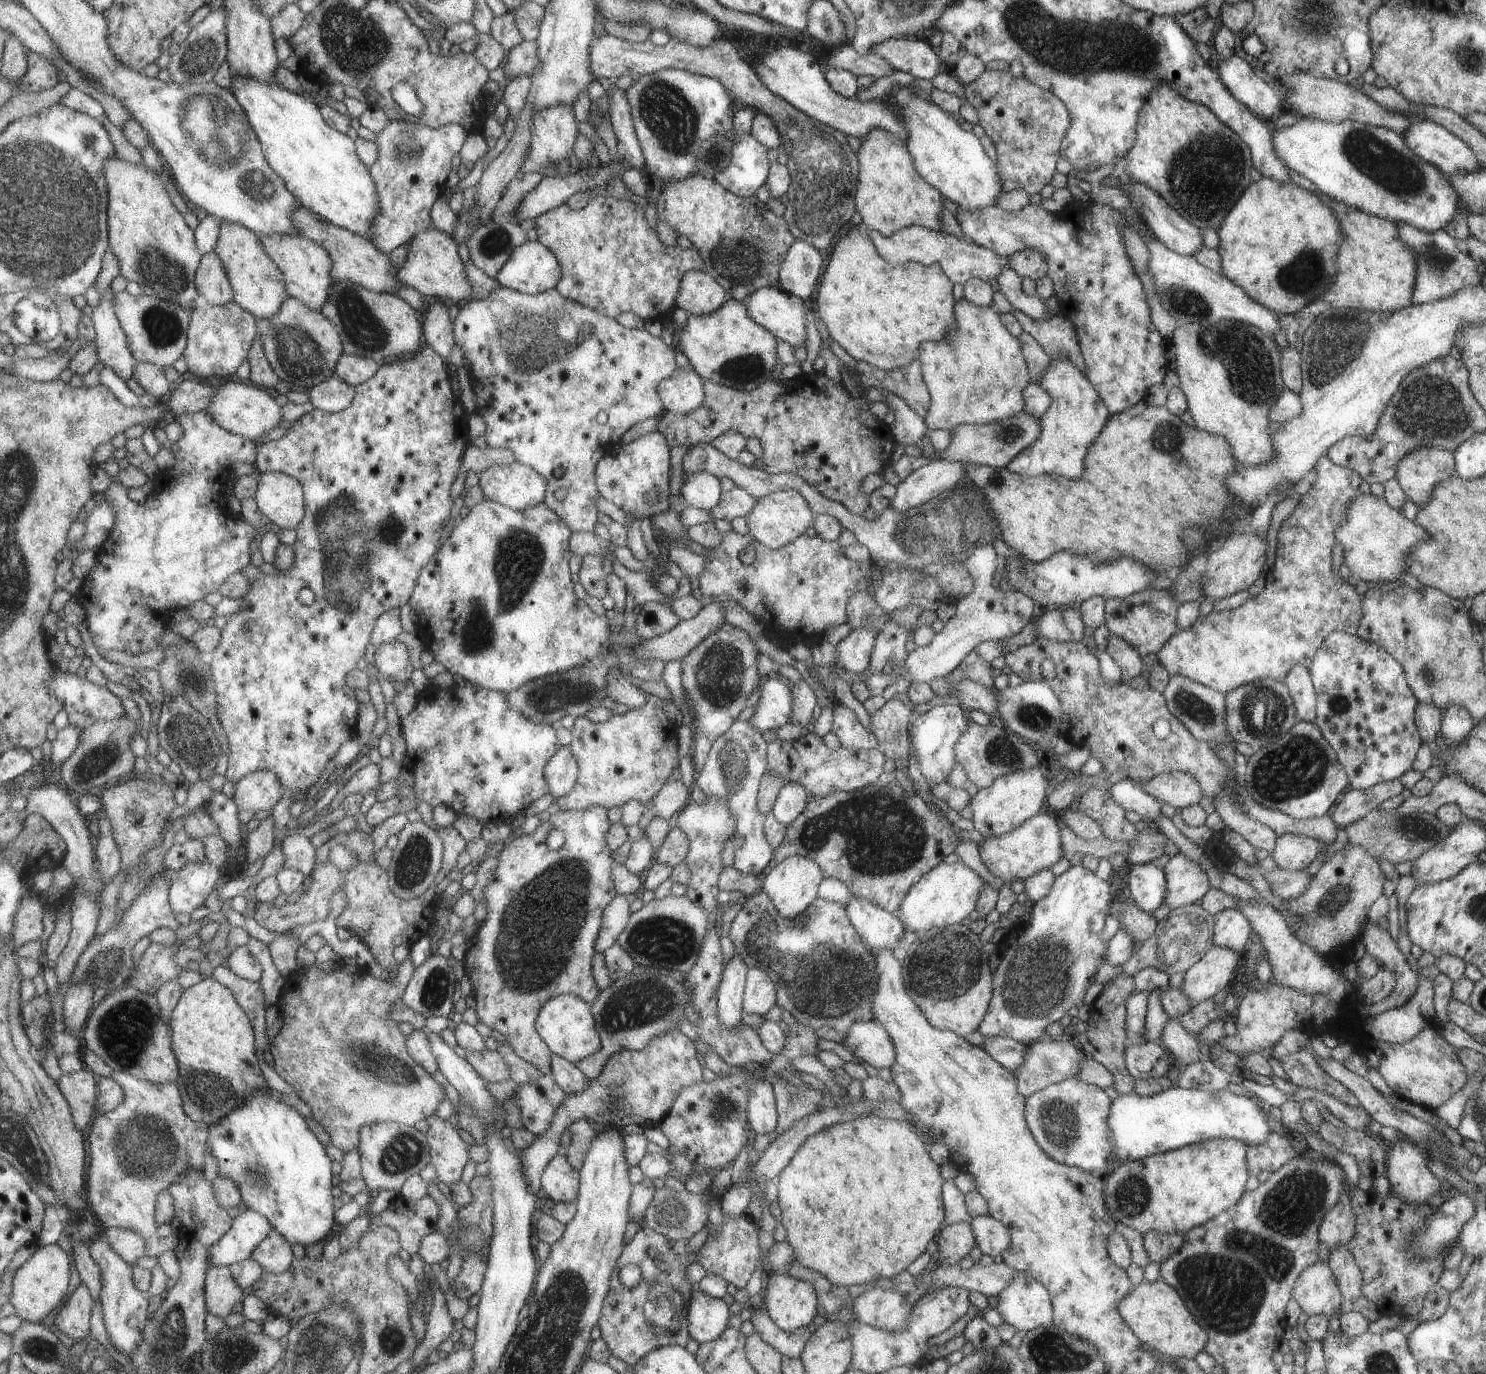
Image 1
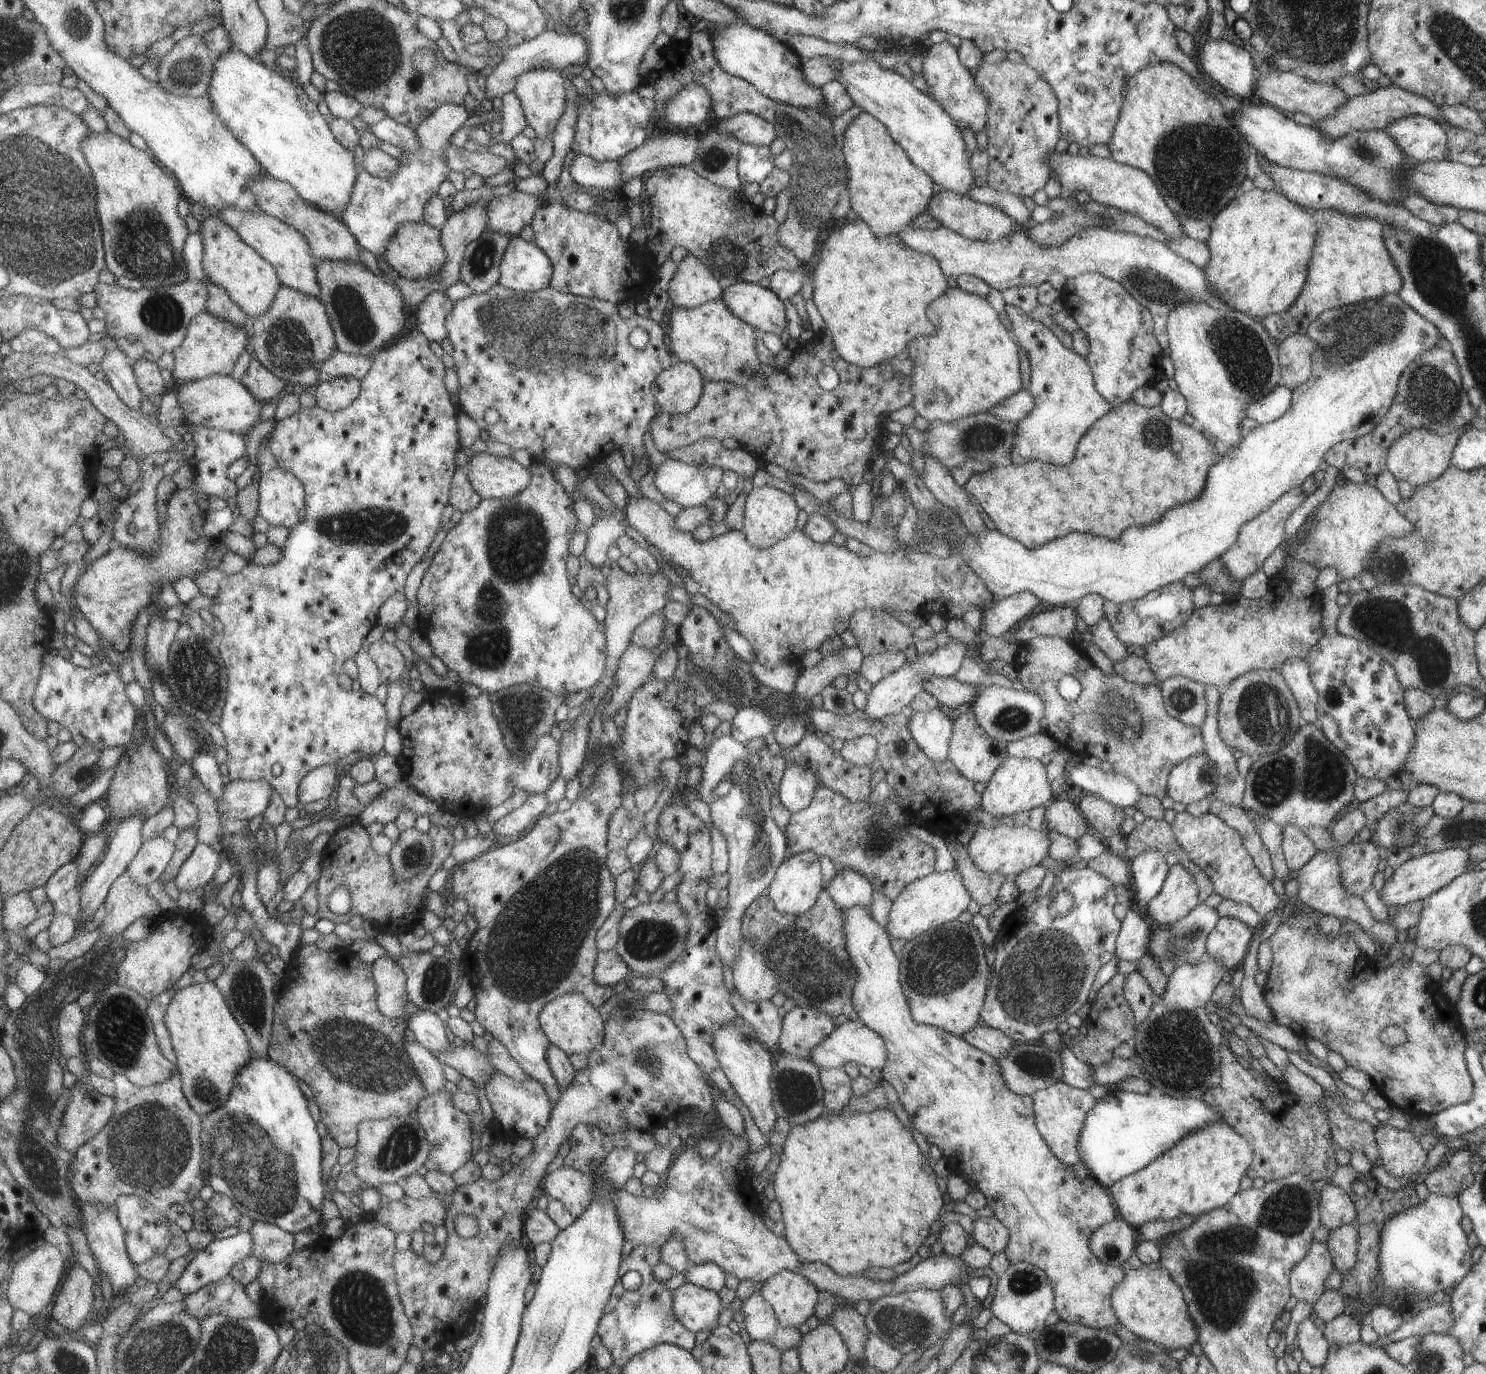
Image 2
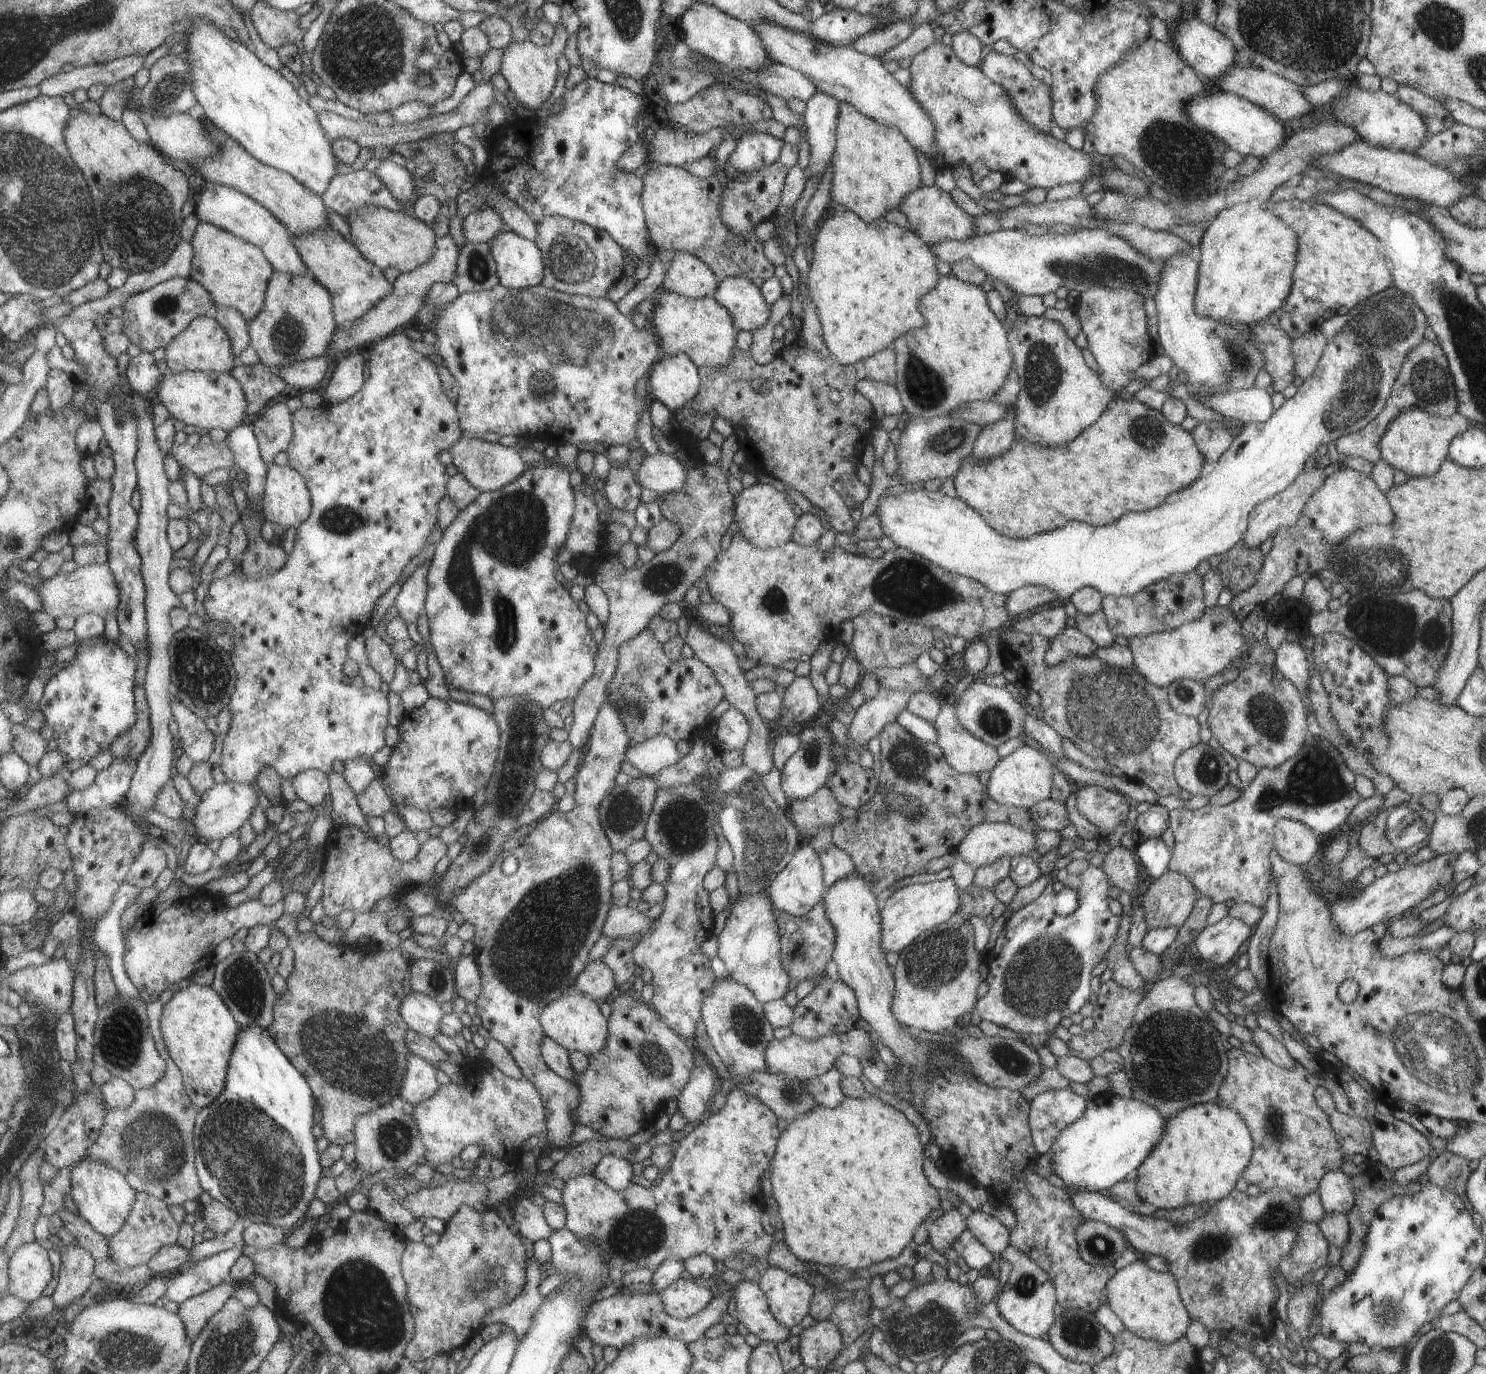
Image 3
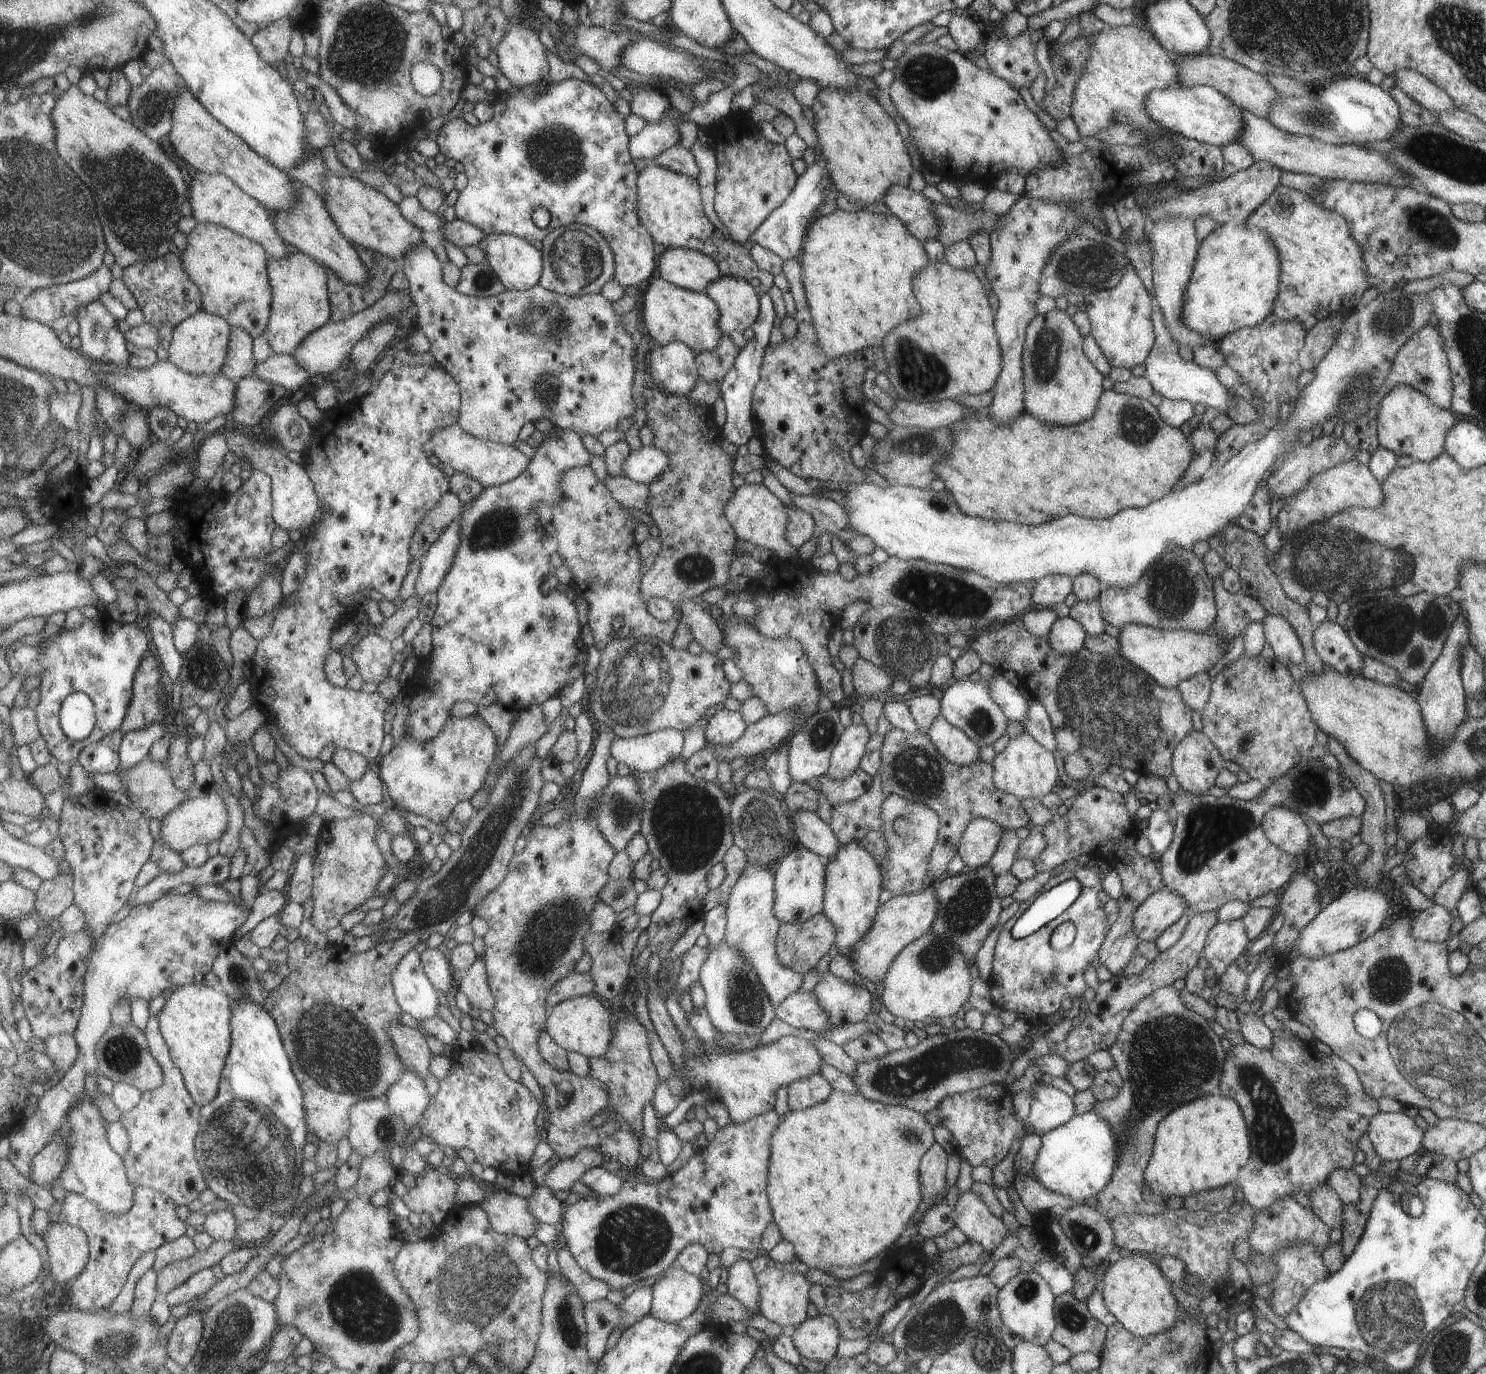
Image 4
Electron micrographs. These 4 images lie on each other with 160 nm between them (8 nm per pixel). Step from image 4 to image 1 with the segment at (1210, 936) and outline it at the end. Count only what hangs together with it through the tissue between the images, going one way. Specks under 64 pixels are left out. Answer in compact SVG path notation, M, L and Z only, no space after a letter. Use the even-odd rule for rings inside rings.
M1225 909L1214 914L1212 944L1243 954L1245 942L1250 940L1251 922L1237 909Z

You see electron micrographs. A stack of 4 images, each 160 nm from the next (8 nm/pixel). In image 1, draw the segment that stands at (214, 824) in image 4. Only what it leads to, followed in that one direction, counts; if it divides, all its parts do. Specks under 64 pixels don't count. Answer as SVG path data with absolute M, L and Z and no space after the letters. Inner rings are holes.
M253 771L234 788L234 801L245 810L272 810L282 799L284 786L280 778L269 771Z

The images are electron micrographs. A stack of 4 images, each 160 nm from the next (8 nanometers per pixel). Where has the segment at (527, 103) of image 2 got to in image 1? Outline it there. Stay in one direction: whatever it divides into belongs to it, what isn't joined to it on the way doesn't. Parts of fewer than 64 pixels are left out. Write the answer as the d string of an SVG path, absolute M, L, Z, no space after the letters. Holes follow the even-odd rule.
M556 104L553 107L545 107L533 115L532 126L532 147L530 158L527 162L521 165L519 174L526 174L530 172L541 172L544 176L553 175L548 170L549 163L560 163L560 160L567 159L567 156L571 154L573 146L575 146L575 140L577 140L577 118L575 118L575 112L573 112L572 104Z

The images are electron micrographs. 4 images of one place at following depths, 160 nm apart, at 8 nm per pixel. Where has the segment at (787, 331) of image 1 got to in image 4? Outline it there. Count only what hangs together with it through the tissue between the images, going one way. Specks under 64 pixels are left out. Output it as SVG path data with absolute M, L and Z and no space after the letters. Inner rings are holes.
M722 275L709 283L704 293L720 308L721 333L742 333L756 322L760 314L759 296L748 281L735 276Z

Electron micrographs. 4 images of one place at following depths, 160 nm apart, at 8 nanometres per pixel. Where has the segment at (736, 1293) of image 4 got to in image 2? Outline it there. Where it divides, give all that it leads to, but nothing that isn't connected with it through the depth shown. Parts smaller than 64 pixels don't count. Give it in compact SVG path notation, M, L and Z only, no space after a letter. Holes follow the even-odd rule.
M755 1292L742 1301L740 1309L743 1312L743 1322L740 1326L745 1328L752 1340L764 1341L775 1345L781 1352L799 1347L803 1335L797 1327L784 1327L776 1321L772 1306Z

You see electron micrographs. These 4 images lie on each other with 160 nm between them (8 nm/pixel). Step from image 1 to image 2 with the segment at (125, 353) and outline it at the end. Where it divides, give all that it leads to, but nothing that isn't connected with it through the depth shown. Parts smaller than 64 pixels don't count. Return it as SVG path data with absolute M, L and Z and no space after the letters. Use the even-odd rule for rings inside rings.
M107 334L102 337L101 341L106 344L108 354L101 362L99 369L102 369L106 374L108 382L119 394L123 403L132 410L140 411L145 395L139 387L133 361L125 356L125 352L117 346L115 339Z

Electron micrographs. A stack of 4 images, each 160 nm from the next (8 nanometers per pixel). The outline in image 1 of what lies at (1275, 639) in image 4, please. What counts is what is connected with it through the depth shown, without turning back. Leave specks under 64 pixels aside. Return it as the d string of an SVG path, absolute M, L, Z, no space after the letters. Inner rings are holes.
M1301 665L1293 666L1281 681L1285 683L1288 692L1292 693L1298 720L1313 723L1316 717L1316 696L1309 669Z

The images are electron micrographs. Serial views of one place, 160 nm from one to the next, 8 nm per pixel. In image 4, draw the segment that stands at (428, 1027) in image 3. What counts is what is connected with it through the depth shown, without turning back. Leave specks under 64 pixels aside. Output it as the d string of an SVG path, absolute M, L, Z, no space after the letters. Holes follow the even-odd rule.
M414 948L397 966L393 985L403 1012L419 1023L439 1014L438 990L425 974L421 954Z

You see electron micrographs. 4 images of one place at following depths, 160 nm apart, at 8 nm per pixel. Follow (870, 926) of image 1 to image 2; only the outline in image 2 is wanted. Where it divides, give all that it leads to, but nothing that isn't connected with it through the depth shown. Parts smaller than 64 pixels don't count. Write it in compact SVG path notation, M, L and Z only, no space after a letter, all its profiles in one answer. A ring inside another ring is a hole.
M836 870L833 880L827 884L825 891L843 912L847 908L853 906L861 906L861 908L869 912L872 902L871 884L853 870Z

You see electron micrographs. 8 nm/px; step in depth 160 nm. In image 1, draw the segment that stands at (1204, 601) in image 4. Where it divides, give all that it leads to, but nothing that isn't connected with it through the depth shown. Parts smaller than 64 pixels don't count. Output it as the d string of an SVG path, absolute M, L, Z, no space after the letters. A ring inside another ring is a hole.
M1147 588L1124 599L1107 599L1104 602L1104 625L1109 634L1129 643L1140 657L1155 654L1177 631L1176 610L1180 604L1169 589Z

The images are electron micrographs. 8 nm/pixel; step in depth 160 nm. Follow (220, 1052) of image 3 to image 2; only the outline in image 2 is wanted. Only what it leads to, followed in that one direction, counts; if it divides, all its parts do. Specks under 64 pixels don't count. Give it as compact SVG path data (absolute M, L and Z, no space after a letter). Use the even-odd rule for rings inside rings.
M214 981L177 990L165 1021L176 1053L177 1068L182 1073L184 1094L194 1112L203 1118L209 1116L229 1103L236 1077L252 1060L249 1038Z

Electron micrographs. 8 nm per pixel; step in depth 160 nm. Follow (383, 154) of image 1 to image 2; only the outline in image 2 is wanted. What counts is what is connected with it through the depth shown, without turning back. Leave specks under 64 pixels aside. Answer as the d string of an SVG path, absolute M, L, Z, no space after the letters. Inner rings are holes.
M445 102L433 114L429 120L419 124L417 138L419 138L419 150L409 152L402 150L402 158L399 161L399 170L391 178L380 178L361 169L357 176L353 200L345 212L339 216L357 240L361 247L376 257L385 256L389 252L389 244L393 242L393 236L397 236L397 228L401 228L409 222L425 223L425 206L427 202L437 195L439 186L447 180L449 172L449 156L445 152L452 145L453 134L460 131L465 120L470 117L469 110L464 104Z

